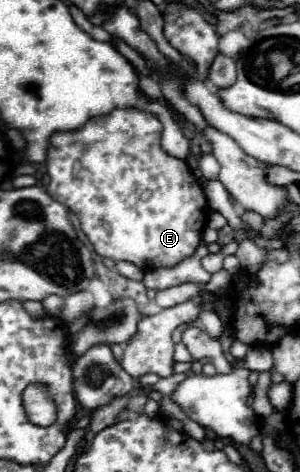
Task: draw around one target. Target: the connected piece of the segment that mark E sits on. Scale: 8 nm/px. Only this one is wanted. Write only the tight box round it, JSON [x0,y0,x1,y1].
[46,109,208,271]

